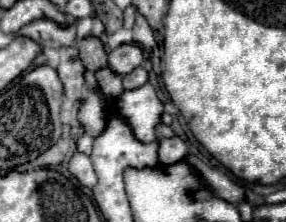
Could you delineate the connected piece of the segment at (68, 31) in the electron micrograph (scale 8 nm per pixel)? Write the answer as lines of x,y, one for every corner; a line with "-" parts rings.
40,19
34,21
26,27
22,27
18,31
18,35
22,37
30,37
32,41
36,41
42,47
66,47
66,45
74,45
76,41
76,25
72,23
70,27
58,27
56,23
50,23
48,19

